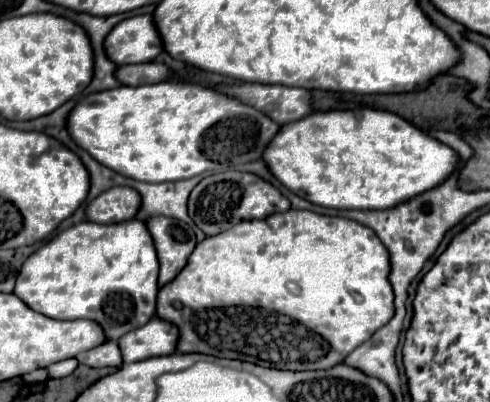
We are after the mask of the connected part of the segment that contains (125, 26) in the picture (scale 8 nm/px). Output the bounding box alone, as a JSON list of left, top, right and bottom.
[104,14,162,66]

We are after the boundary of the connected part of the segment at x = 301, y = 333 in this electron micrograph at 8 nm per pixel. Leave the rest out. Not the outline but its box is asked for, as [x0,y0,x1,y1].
[156,210,394,370]

